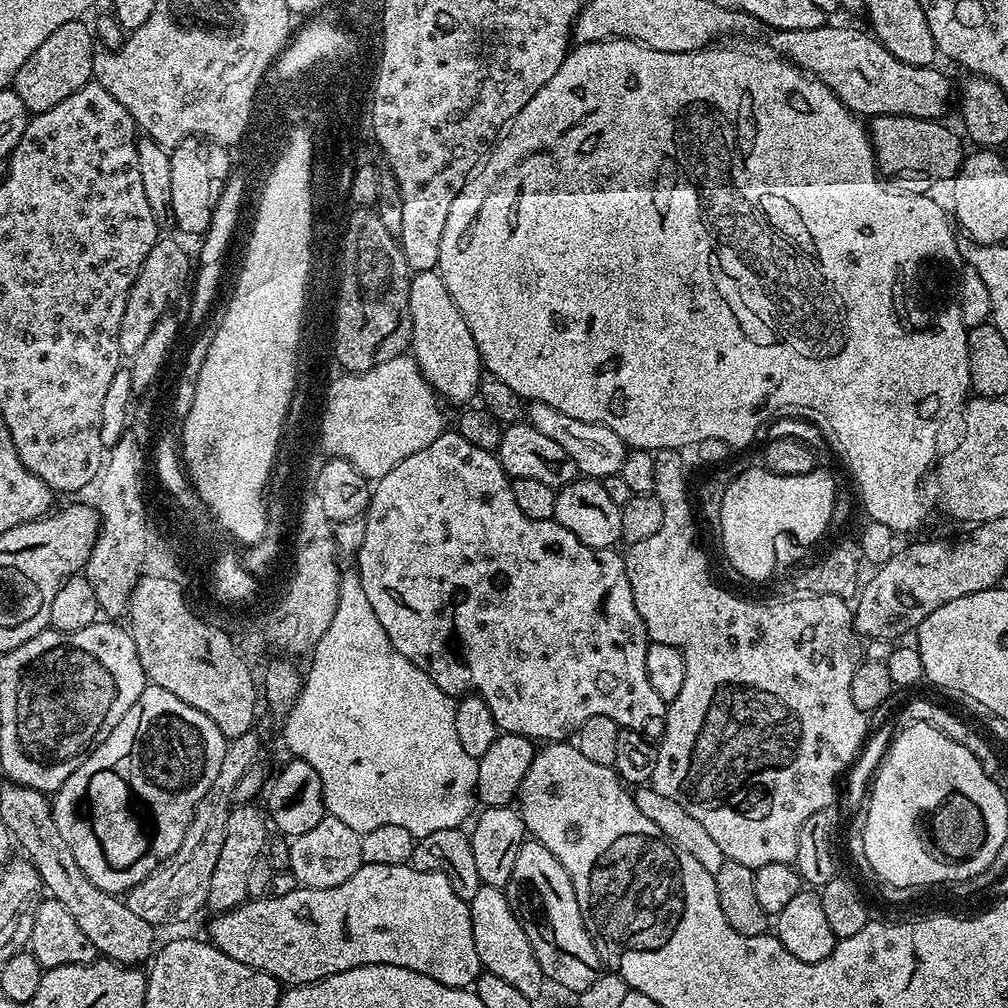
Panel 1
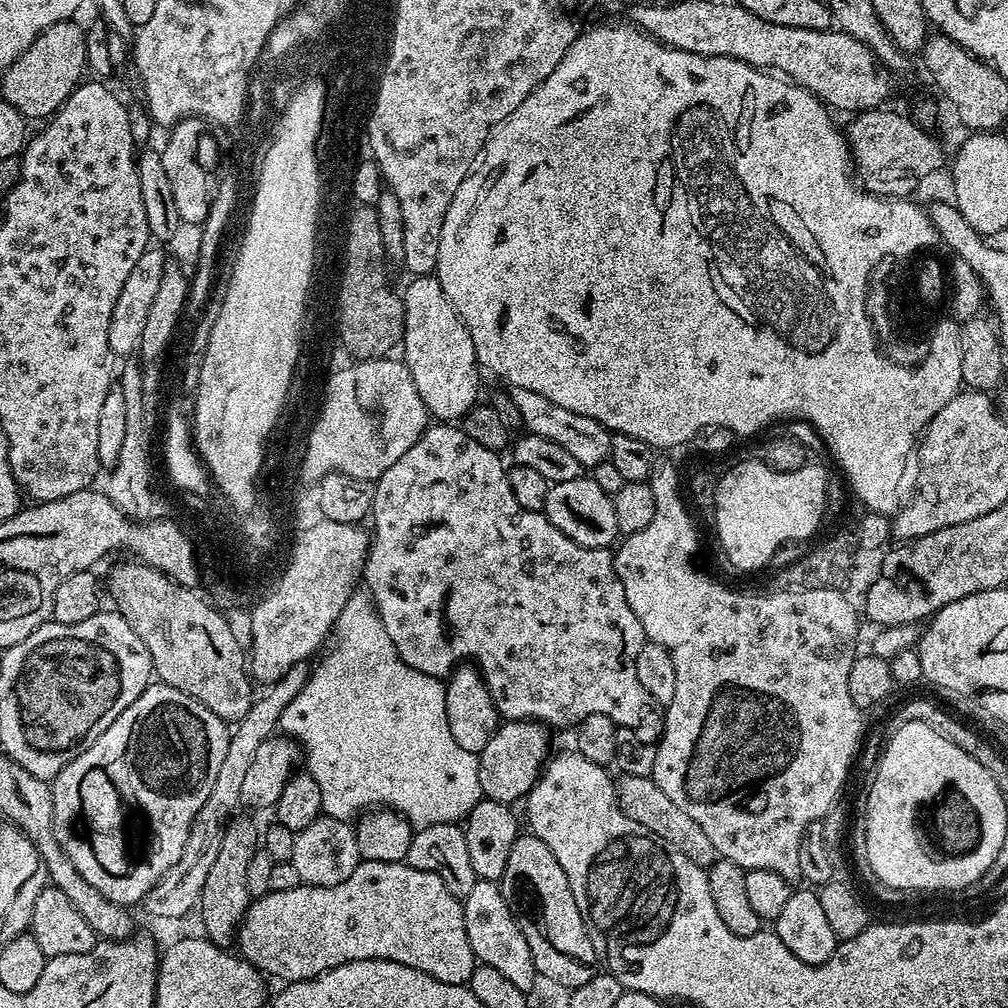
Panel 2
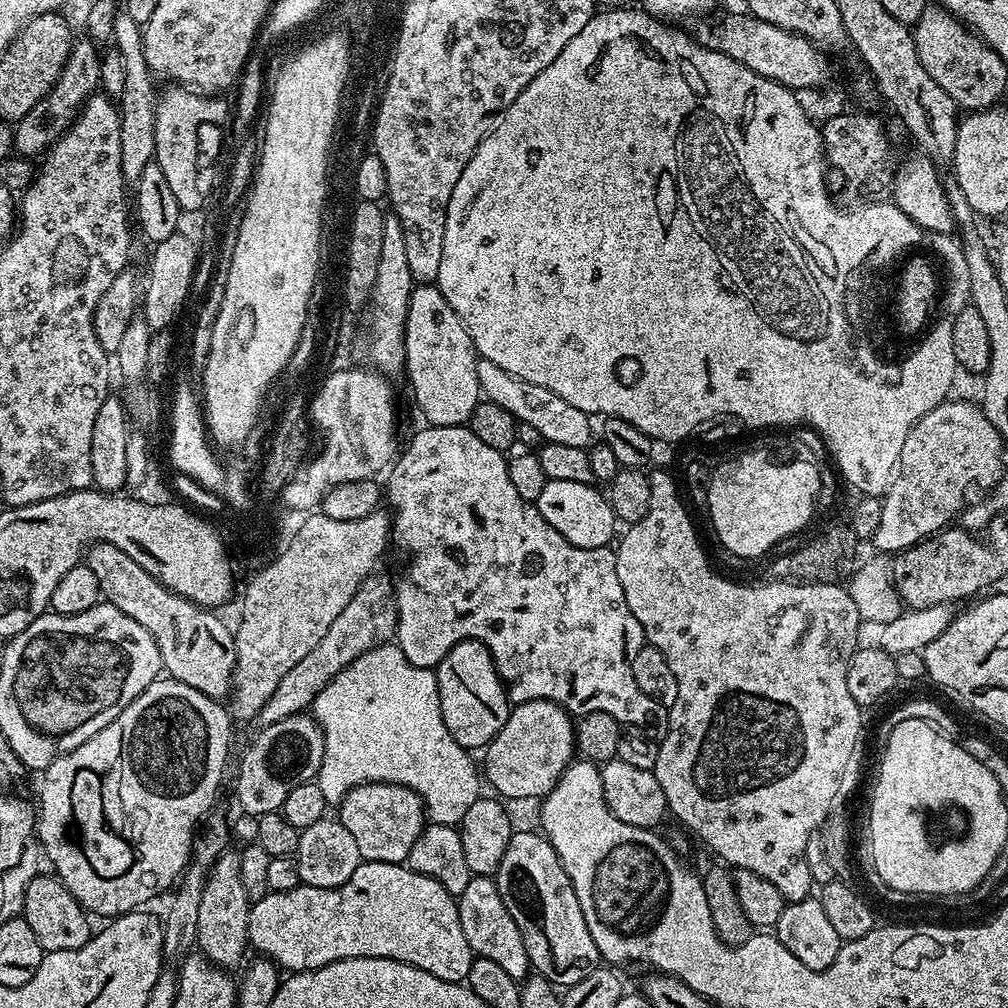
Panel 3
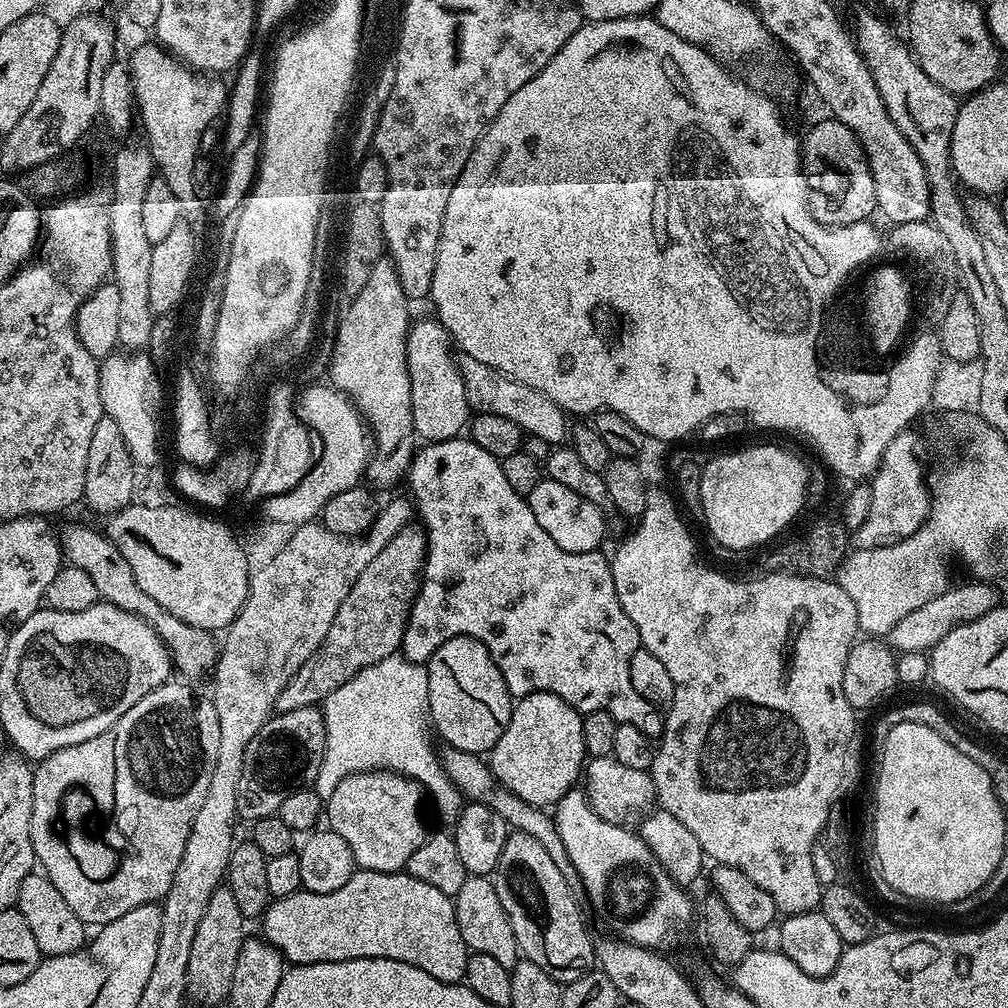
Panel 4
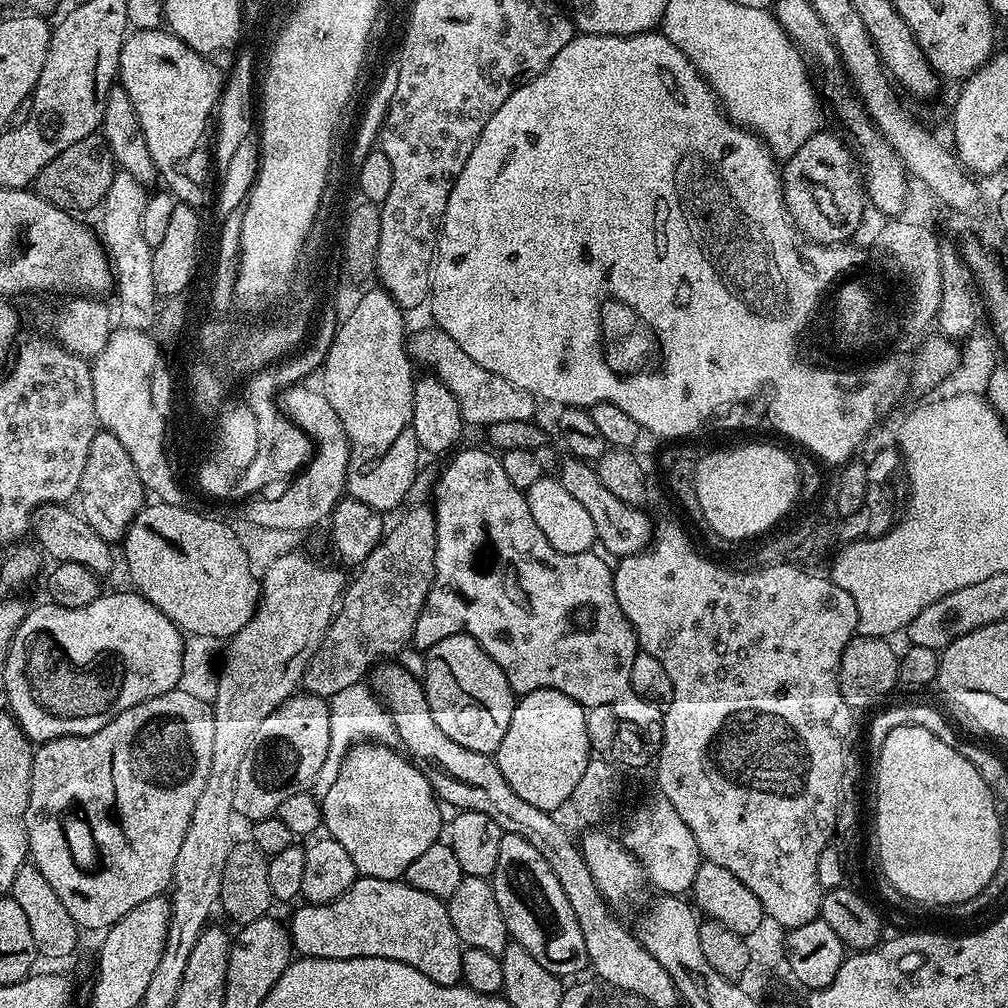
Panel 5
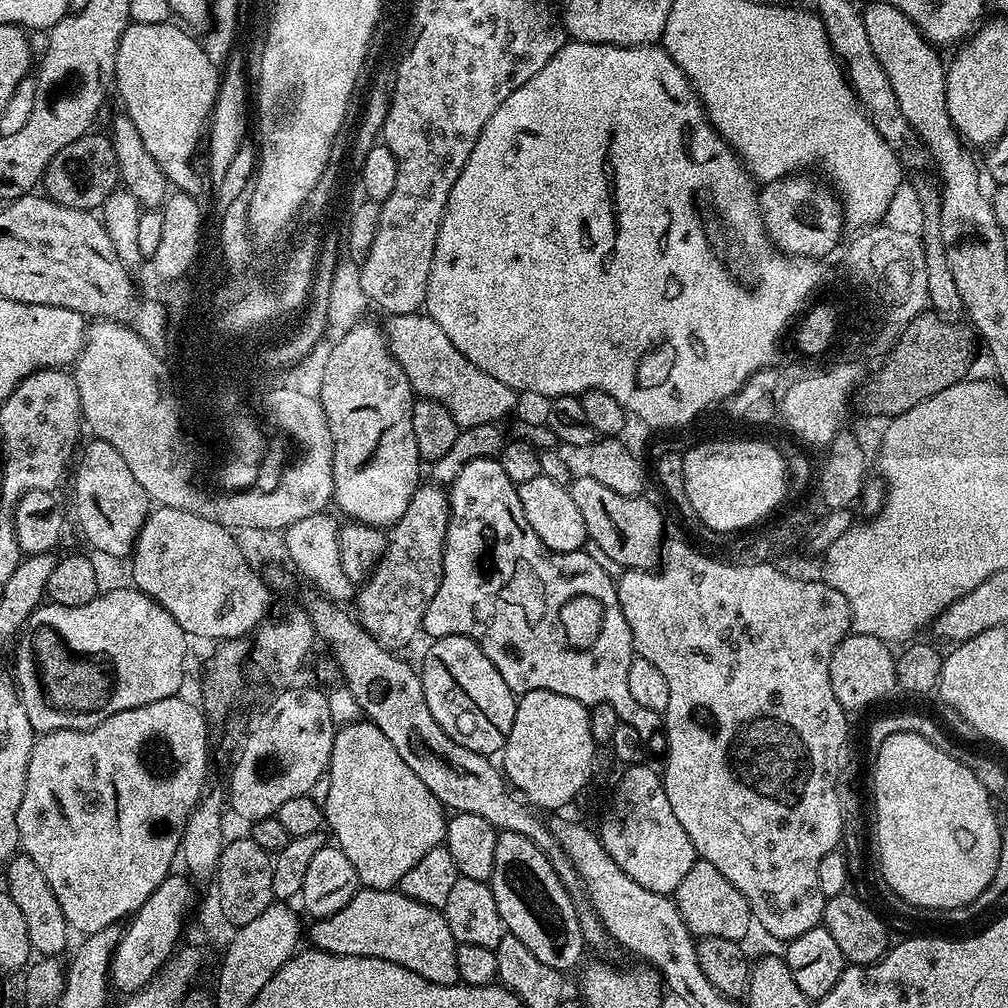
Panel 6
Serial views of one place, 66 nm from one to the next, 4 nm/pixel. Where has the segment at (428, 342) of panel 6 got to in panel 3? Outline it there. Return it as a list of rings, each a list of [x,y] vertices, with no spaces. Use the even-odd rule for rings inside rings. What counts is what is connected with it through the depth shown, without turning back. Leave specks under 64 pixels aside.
[[[480,360],[476,373],[480,379],[481,397],[487,403],[509,412],[512,419],[521,425],[533,427],[544,442],[583,449],[587,449],[593,443],[593,421],[588,413],[578,410],[576,406],[570,406],[570,402],[562,402],[562,398],[558,398],[558,394],[554,394],[542,386],[534,386],[530,382],[516,380],[510,374],[506,374],[506,370],[494,366],[494,362],[489,360]]]

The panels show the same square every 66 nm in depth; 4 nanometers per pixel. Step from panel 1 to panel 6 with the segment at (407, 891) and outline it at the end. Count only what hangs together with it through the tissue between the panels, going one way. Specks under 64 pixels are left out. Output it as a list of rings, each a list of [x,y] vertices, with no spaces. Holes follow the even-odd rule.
[[[361,887],[338,914],[311,923],[313,949],[339,956],[382,958],[435,984],[447,986],[459,981],[457,943],[450,926],[446,926],[443,911],[416,902],[396,888]]]

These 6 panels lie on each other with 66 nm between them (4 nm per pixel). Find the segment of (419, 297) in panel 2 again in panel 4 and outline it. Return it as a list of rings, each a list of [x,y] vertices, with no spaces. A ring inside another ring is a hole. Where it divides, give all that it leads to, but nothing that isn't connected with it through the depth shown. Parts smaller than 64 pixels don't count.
[[[439,319],[420,320],[408,329],[408,373],[410,374],[410,402],[412,426],[421,441],[454,440],[469,427],[470,409],[466,386],[454,353],[454,341]]]

